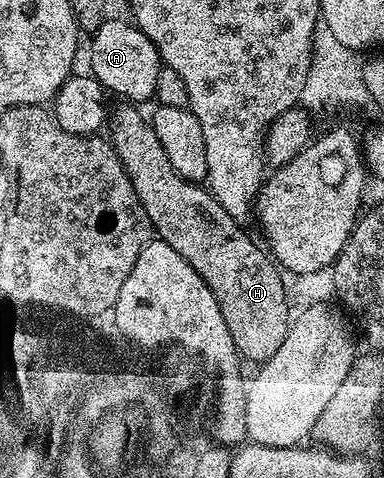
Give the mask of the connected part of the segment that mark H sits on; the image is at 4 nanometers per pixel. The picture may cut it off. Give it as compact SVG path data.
M124 104L120 109L115 109L113 116L110 120L110 128L112 124L112 136L110 135L110 143L115 152L119 156L119 160L123 164L123 168L127 171L127 176L131 180L131 184L134 186L135 193L138 194L139 201L142 202L143 209L146 210L147 217L150 218L150 222L153 227L153 231L157 234L159 239L166 241L170 246L177 250L178 254L182 254L186 262L190 266L194 267L194 270L198 270L198 274L203 278L203 281L210 286L211 293L218 299L219 309L222 310L222 316L226 320L227 329L230 330L230 336L234 340L237 352L239 352L245 359L256 360L256 362L263 362L269 359L278 348L280 348L282 342L285 340L285 336L288 334L288 327L290 323L290 315L288 316L288 304L286 302L286 292L284 290L284 284L282 282L283 275L279 270L279 267L275 264L275 261L269 256L269 253L261 246L261 248L246 234L243 229L244 226L234 217L222 209L222 206L216 200L216 197L212 195L211 191L208 191L203 185L199 183L191 182L179 175L177 170L169 162L169 158L161 144L161 140L158 139L155 130L151 123L134 108L133 105Z

